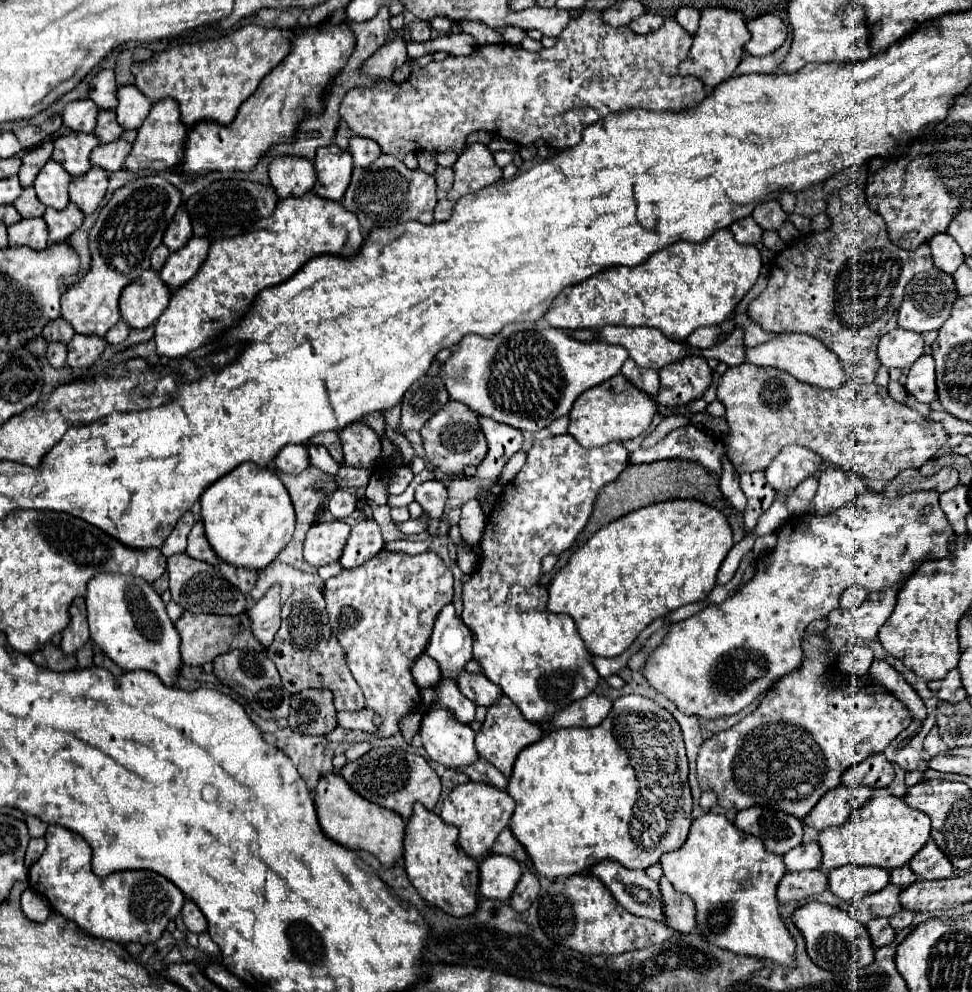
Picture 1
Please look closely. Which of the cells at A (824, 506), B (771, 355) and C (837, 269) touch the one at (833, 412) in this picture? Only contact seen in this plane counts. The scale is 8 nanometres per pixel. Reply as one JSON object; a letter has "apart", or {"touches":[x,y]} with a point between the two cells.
{"A":{"touches":[843,469]},"B":{"touches":[795,376]},"C":{"touches":[859,383]}}

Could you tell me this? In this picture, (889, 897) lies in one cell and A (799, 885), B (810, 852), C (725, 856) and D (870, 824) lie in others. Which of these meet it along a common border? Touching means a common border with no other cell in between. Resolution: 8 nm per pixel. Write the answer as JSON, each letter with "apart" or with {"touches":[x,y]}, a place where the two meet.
{"A":"apart","B":"apart","C":"apart","D":"apart"}

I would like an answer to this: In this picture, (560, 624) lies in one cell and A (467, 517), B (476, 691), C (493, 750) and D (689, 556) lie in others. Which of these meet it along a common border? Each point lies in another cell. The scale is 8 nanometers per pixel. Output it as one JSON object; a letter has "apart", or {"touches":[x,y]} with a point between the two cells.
{"A":{"touches":[483,528]},"B":{"touches":[493,682]},"C":{"touches":[520,709]},"D":{"touches":[572,618]}}

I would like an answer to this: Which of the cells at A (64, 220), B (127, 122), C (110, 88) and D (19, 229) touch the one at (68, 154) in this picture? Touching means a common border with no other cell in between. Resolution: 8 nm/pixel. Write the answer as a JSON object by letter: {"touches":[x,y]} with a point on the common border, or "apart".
{"A":"apart","B":"apart","C":"apart","D":"apart"}

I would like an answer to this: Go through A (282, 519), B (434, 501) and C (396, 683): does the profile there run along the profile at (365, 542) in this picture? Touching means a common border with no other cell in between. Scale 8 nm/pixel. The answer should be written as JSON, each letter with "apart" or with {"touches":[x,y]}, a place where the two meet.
{"A":"apart","B":"apart","C":{"touches":[365,562]}}

